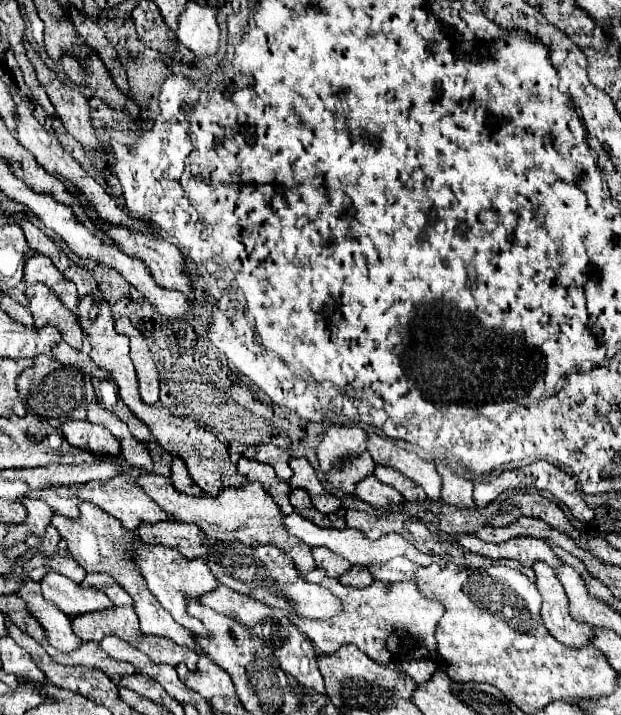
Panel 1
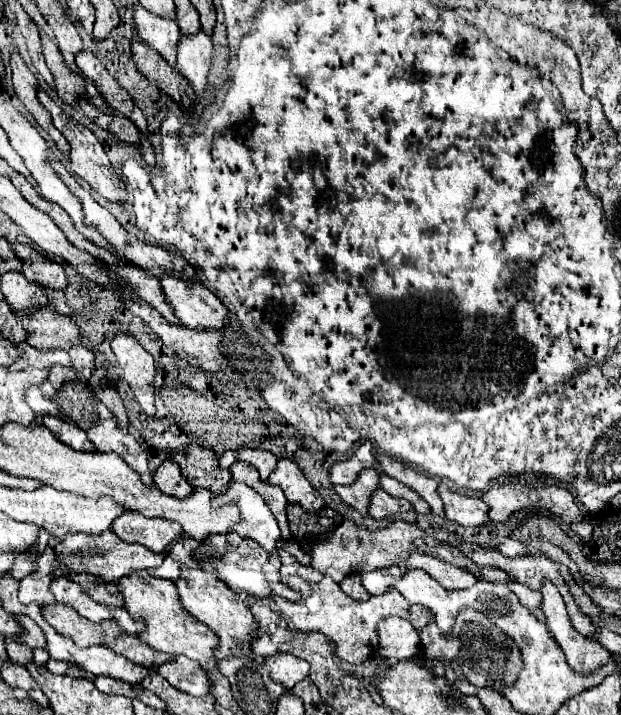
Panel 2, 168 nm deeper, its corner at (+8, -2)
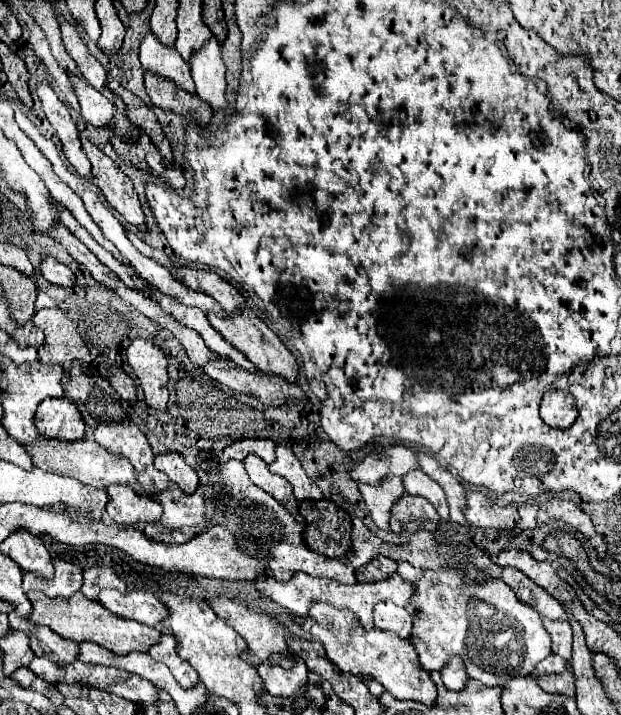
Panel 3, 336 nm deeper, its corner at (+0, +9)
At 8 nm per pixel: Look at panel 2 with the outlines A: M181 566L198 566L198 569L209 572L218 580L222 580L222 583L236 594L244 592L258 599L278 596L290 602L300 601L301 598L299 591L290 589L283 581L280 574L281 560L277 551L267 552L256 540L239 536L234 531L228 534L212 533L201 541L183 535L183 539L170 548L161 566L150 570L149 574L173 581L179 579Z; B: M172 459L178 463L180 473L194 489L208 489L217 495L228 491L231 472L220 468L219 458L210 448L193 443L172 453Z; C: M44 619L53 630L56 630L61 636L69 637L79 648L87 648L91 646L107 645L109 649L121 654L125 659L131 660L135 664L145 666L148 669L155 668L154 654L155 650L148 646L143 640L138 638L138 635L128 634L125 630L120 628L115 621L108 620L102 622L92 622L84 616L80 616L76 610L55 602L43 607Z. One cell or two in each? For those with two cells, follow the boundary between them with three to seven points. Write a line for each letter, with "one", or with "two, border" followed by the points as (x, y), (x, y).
A: one
B: one
C: one

